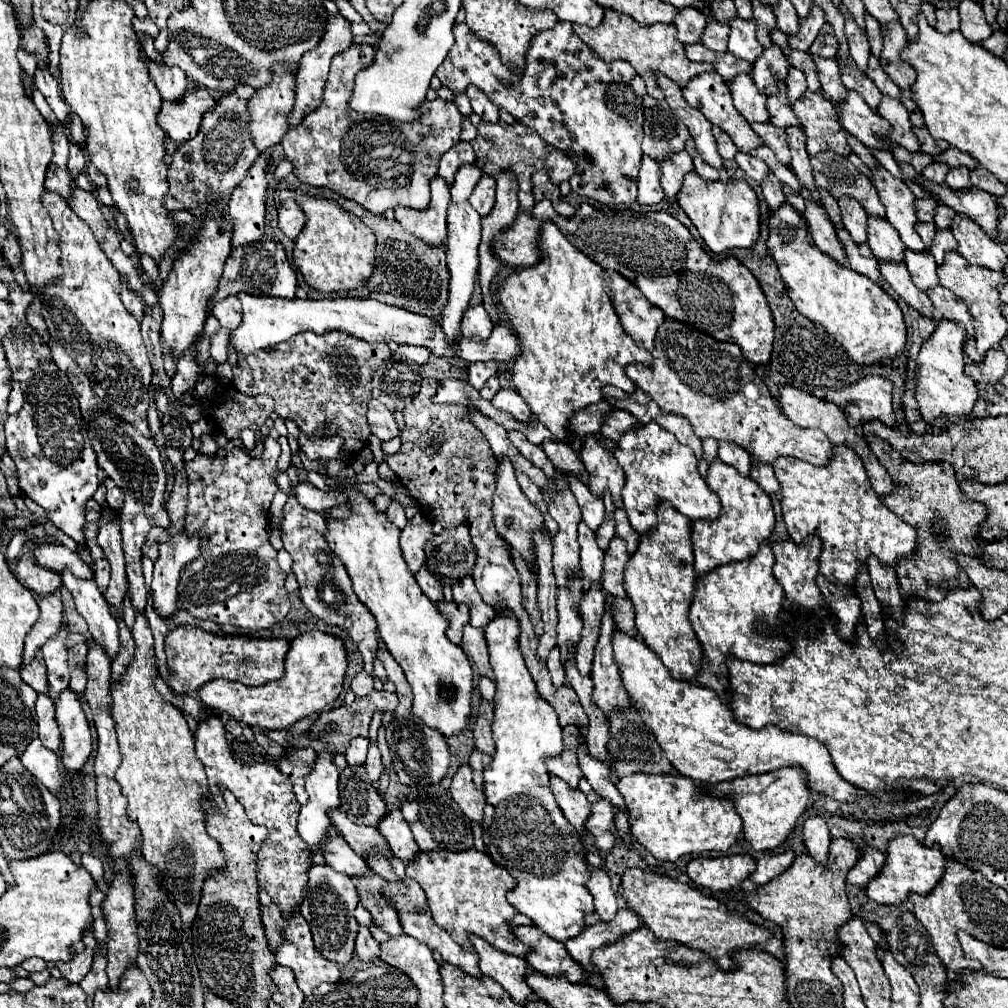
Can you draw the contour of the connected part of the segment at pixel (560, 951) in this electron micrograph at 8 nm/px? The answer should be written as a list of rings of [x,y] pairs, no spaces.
[[[515,926],[513,934],[517,940],[531,948],[531,952],[525,954],[525,960],[541,974],[563,976],[571,984],[579,984],[585,976],[585,970],[575,960],[571,960],[561,942],[549,940],[549,936],[541,936],[541,932],[537,932],[533,926]]]

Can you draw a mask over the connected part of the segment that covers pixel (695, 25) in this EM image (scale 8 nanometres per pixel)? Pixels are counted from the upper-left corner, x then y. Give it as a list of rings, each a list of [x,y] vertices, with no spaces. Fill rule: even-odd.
[[[693,8],[677,10],[673,18],[673,26],[677,28],[677,40],[683,44],[697,44],[701,42],[701,32],[705,28],[705,16]]]

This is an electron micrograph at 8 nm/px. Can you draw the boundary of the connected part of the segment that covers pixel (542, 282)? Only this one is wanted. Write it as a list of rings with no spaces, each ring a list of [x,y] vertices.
[[[545,222],[539,230],[541,260],[535,266],[511,272],[497,292],[497,302],[503,306],[513,330],[521,340],[521,352],[513,364],[513,382],[521,398],[529,404],[533,416],[557,438],[567,438],[569,416],[587,404],[599,402],[605,384],[617,386],[625,392],[635,392],[635,384],[627,378],[625,366],[631,362],[653,362],[651,352],[639,348],[633,338],[623,330],[611,298],[609,274],[579,252],[553,222]]]

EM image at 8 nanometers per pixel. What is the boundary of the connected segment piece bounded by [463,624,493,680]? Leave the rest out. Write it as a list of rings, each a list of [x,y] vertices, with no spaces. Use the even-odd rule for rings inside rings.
[[[465,624],[465,628],[463,628],[463,648],[471,656],[479,674],[489,676],[493,680],[493,670],[489,666],[489,654],[487,654],[487,648],[485,648],[483,630],[473,628],[471,624]]]

